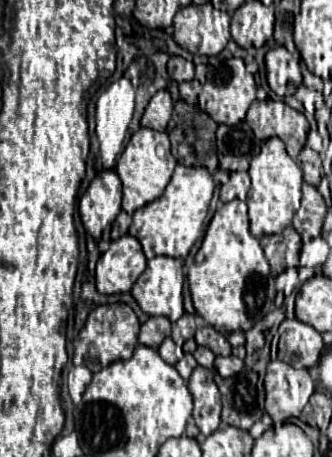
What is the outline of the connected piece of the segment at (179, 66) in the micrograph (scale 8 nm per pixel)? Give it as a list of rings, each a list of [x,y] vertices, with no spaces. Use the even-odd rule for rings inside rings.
[[[172,56],[168,60],[168,74],[176,82],[191,81],[195,76],[195,64],[192,61],[184,60],[182,56]]]

